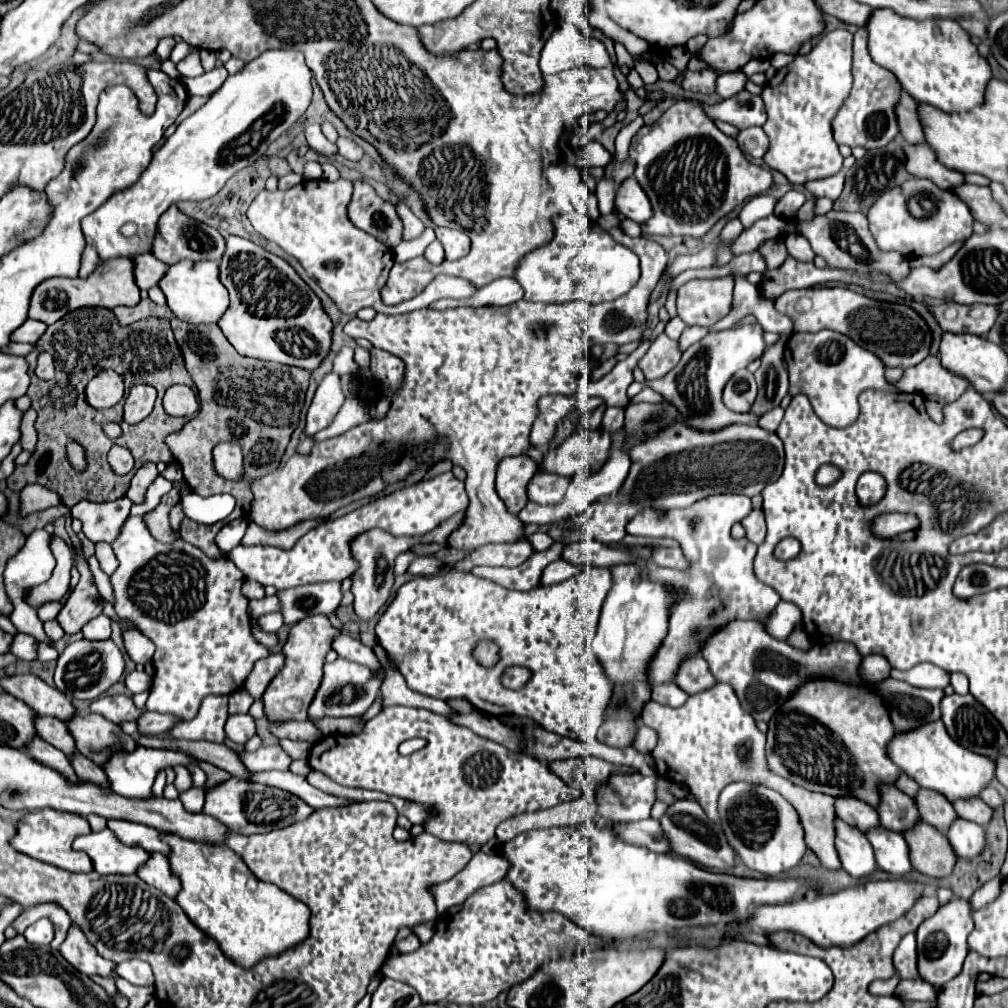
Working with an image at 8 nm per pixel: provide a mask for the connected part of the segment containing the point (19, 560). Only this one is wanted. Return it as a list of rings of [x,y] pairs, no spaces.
[[[34,531],[34,533],[28,537],[26,545],[20,549],[20,553],[14,555],[14,557],[8,561],[8,565],[6,565],[4,585],[6,585],[8,597],[10,597],[12,603],[14,603],[14,611],[12,611],[12,615],[10,615],[10,621],[12,621],[14,625],[16,625],[16,621],[38,621],[36,609],[30,607],[22,597],[24,597],[24,589],[26,589],[26,587],[36,587],[36,585],[48,581],[50,575],[52,575],[52,569],[54,569],[54,565],[56,565],[56,559],[54,559],[54,555],[50,553],[50,537],[52,537],[52,535],[46,533],[46,531]]]

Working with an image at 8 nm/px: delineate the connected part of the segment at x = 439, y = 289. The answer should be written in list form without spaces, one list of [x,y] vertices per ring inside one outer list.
[[[438,275],[424,291],[422,291],[422,307],[428,307],[430,303],[442,299],[442,297],[452,297],[452,299],[464,299],[474,293],[476,287],[470,287],[468,281],[462,281],[460,277],[448,277],[448,275]]]

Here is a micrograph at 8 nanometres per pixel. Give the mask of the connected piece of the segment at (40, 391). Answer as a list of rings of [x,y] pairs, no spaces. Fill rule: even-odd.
[[[104,307],[74,309],[44,331],[44,335],[36,341],[36,347],[32,349],[32,353],[26,355],[26,361],[32,369],[32,373],[30,373],[32,383],[30,383],[26,395],[32,399],[32,407],[38,413],[38,419],[36,419],[38,443],[36,443],[36,451],[30,457],[30,461],[22,467],[16,467],[14,473],[8,477],[10,489],[20,491],[24,485],[38,483],[38,485],[58,493],[62,505],[66,505],[70,509],[74,503],[78,503],[82,499],[88,499],[92,503],[120,499],[126,495],[130,479],[142,463],[146,463],[146,461],[170,463],[172,461],[172,455],[164,443],[164,437],[168,433],[178,431],[188,419],[178,419],[178,417],[166,415],[162,409],[162,395],[170,385],[176,385],[176,383],[194,385],[194,383],[184,367],[184,359],[182,359],[178,343],[174,341],[168,319],[148,317],[148,319],[140,319],[128,327],[120,327],[110,309],[104,309]],[[40,351],[48,351],[54,357],[56,377],[52,381],[40,381],[34,375],[36,357]],[[98,369],[118,371],[124,377],[126,389],[130,389],[136,383],[154,385],[158,389],[158,401],[154,405],[154,411],[138,425],[128,425],[122,419],[124,401],[116,403],[110,409],[90,407],[86,403],[84,389],[86,389],[88,381],[92,377],[96,377]],[[108,421],[114,421],[122,427],[122,435],[118,439],[110,439],[102,431],[102,425]],[[70,441],[84,445],[84,451],[86,451],[86,469],[80,473],[74,471],[74,467],[70,465],[68,457],[66,457],[66,443],[70,443]],[[114,443],[130,449],[134,455],[134,461],[136,461],[134,469],[126,475],[116,475],[106,461],[106,455]]]

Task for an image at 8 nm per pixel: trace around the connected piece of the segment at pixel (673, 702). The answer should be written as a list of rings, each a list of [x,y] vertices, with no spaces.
[[[670,683],[670,685],[658,685],[658,689],[654,689],[654,693],[652,693],[652,699],[658,701],[658,703],[662,703],[662,705],[680,707],[688,699],[688,695],[680,687],[676,687],[674,683]]]

